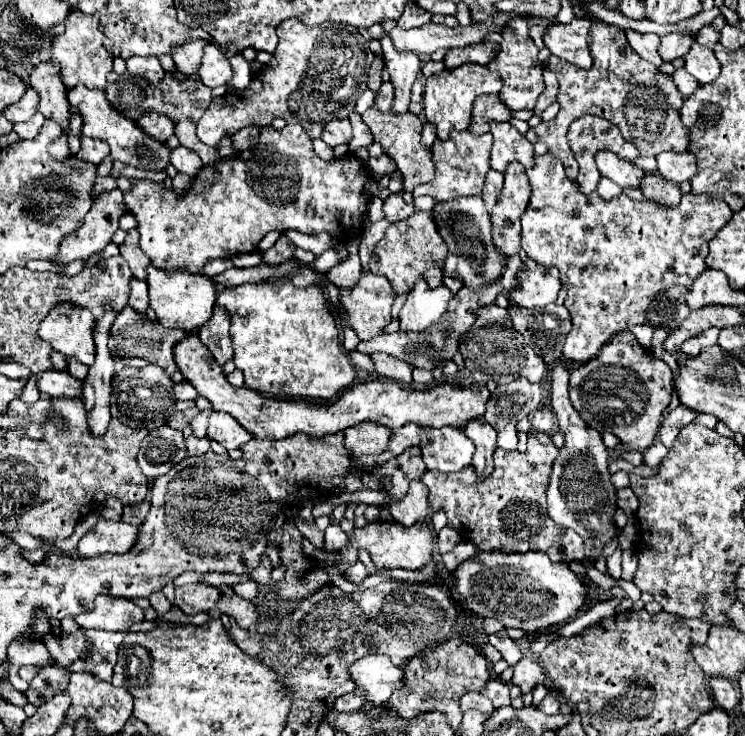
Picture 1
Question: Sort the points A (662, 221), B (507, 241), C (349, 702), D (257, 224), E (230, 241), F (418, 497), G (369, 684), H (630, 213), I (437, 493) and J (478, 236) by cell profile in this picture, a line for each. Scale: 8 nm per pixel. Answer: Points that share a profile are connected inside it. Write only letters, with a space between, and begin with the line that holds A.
A H
B
C
D E
F
G
I
J

